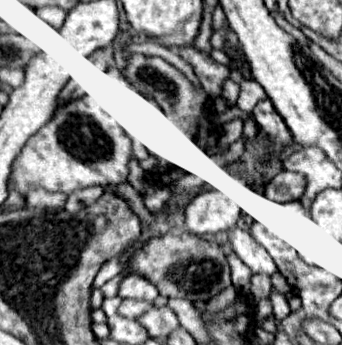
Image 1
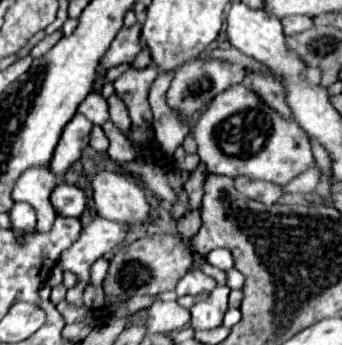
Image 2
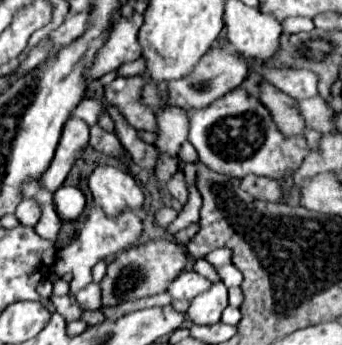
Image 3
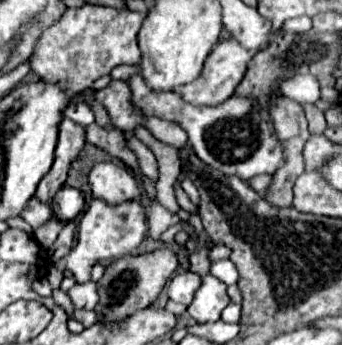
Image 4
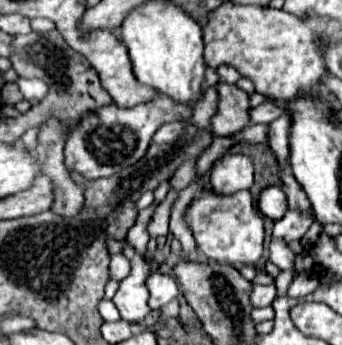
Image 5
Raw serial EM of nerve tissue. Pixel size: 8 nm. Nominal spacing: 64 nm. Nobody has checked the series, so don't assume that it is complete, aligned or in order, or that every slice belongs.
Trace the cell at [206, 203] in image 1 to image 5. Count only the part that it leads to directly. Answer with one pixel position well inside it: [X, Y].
[233, 173]

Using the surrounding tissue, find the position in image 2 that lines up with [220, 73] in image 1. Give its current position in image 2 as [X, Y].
[129, 84]

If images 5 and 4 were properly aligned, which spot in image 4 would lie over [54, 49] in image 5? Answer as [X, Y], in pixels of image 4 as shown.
[287, 49]

